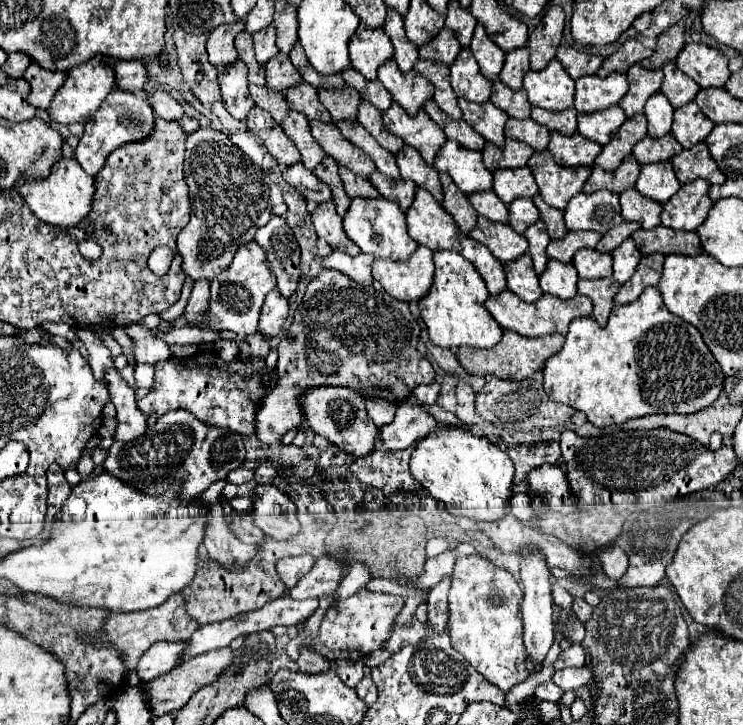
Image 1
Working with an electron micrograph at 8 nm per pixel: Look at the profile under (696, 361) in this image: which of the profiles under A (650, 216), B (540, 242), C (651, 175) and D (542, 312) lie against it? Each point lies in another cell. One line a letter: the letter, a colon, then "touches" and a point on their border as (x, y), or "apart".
A: apart
B: apart
C: apart
D: touches (574, 319)

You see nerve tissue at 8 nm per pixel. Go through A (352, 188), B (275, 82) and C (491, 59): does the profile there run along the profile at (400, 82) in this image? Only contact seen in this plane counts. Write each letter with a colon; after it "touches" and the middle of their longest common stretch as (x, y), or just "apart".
A: apart
B: apart
C: apart

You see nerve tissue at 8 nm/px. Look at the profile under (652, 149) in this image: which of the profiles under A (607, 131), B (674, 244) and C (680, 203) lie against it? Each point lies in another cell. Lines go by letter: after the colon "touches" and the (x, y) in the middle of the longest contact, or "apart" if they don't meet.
A: apart
B: apart
C: apart

